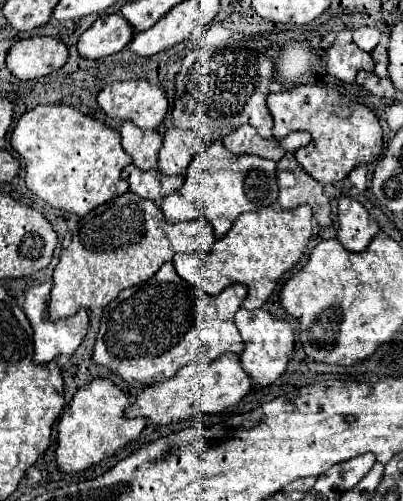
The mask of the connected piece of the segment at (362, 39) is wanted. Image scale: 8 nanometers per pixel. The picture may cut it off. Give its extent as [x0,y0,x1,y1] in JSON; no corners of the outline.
[354,27,380,51]

